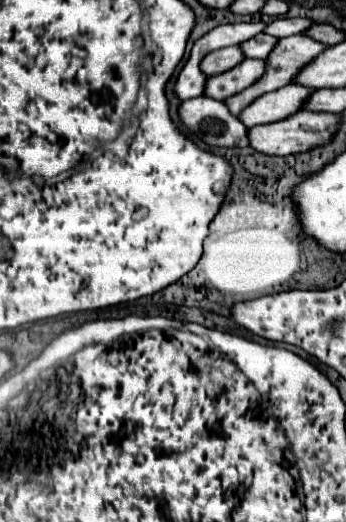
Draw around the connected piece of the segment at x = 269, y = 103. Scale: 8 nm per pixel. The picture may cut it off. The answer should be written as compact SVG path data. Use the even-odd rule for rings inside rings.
M285 86L273 92L267 92L259 96L255 102L251 102L237 118L247 126L257 126L257 124L269 124L277 122L281 118L287 118L289 114L297 112L297 106L301 106L301 98L305 94L311 94L313 90L305 90L303 86Z

